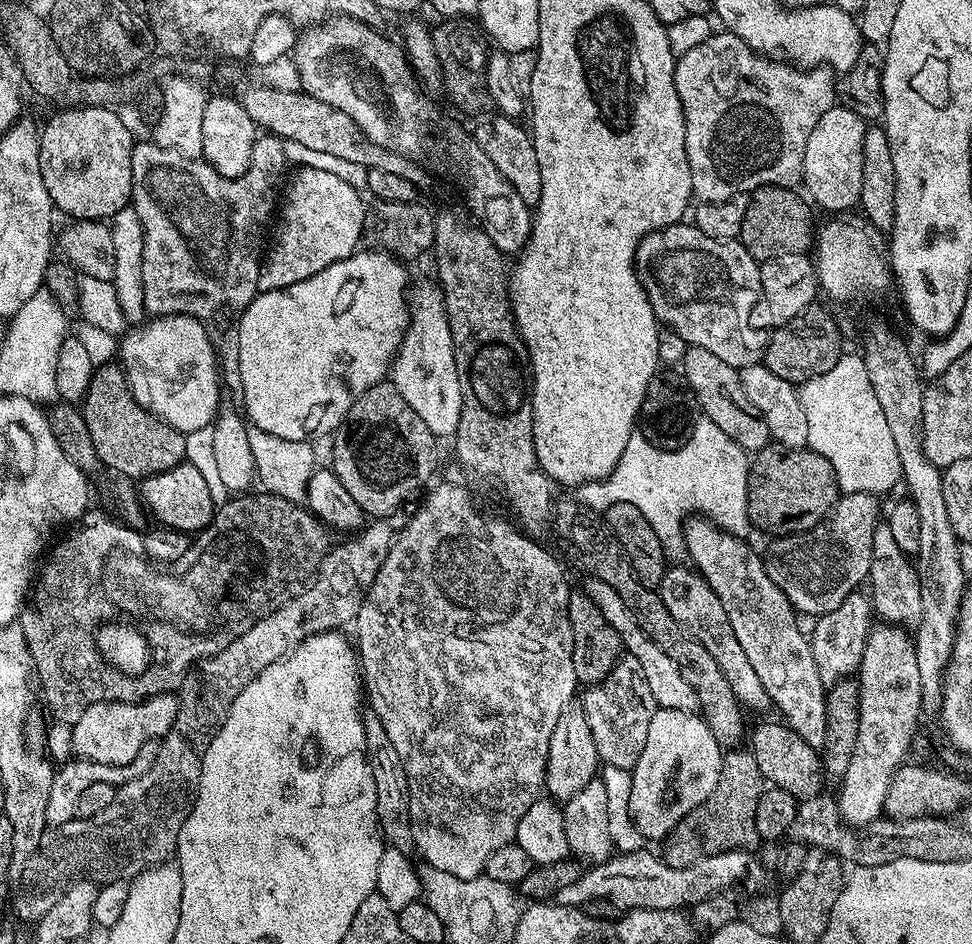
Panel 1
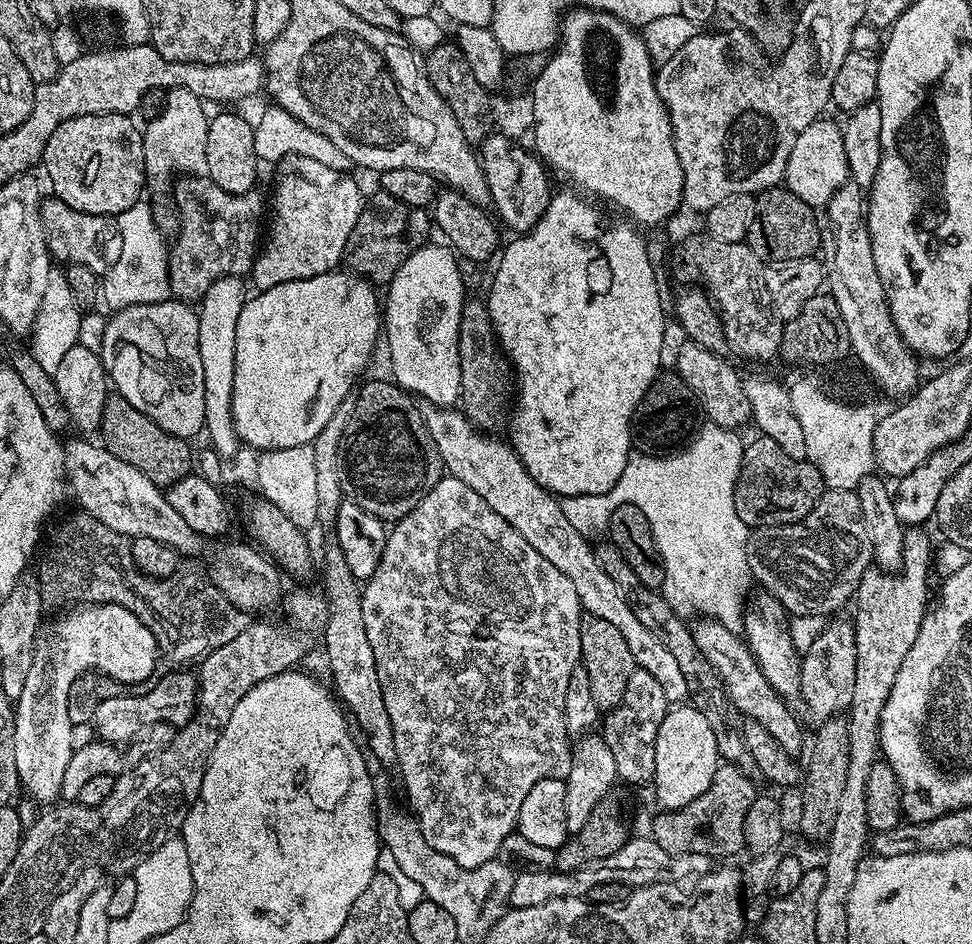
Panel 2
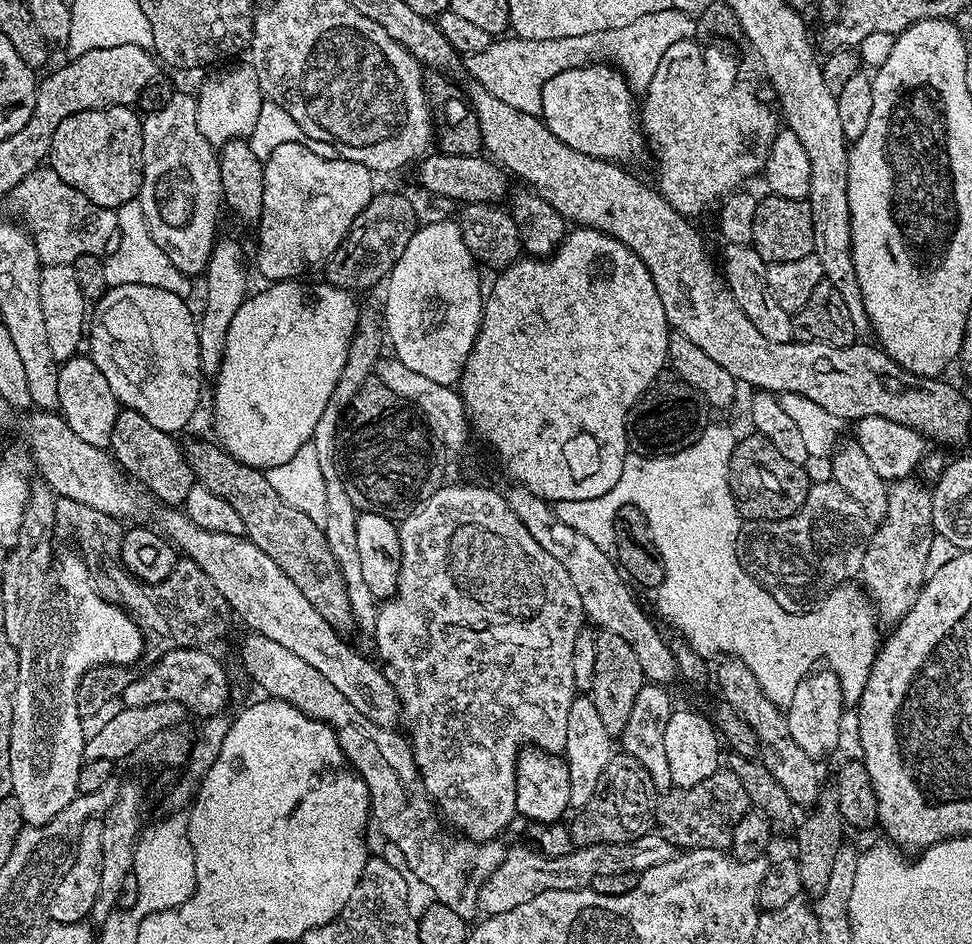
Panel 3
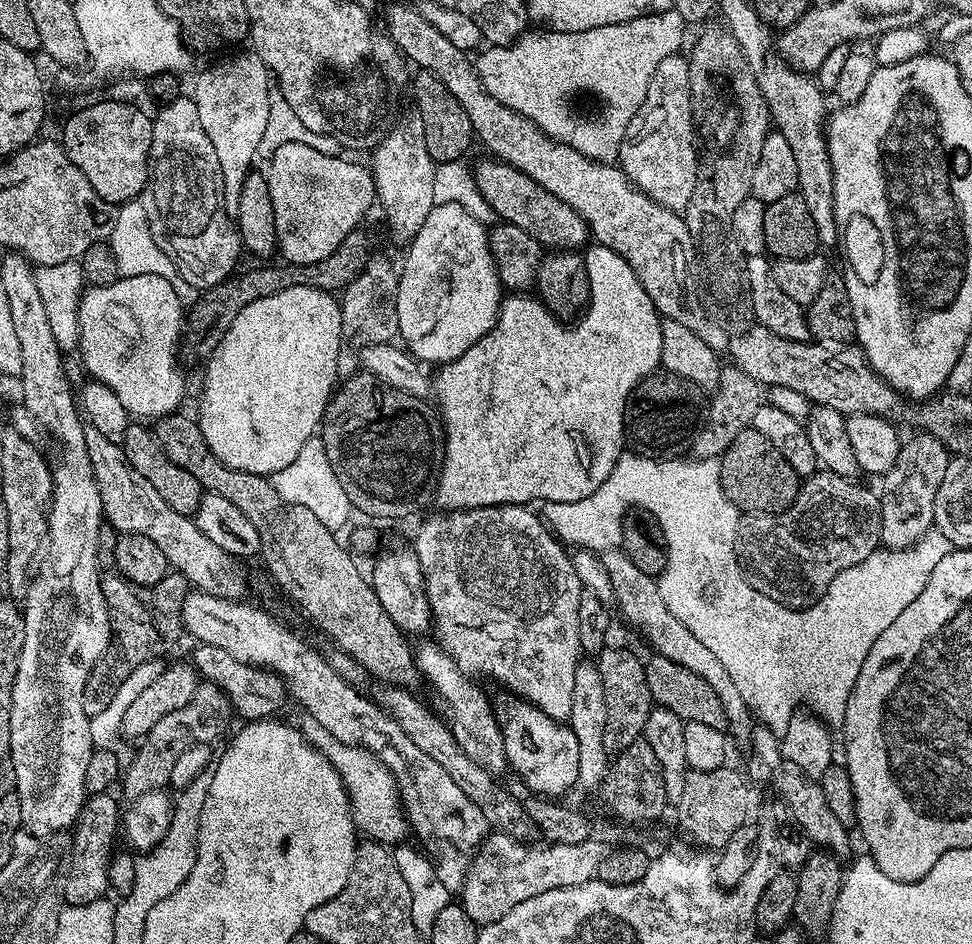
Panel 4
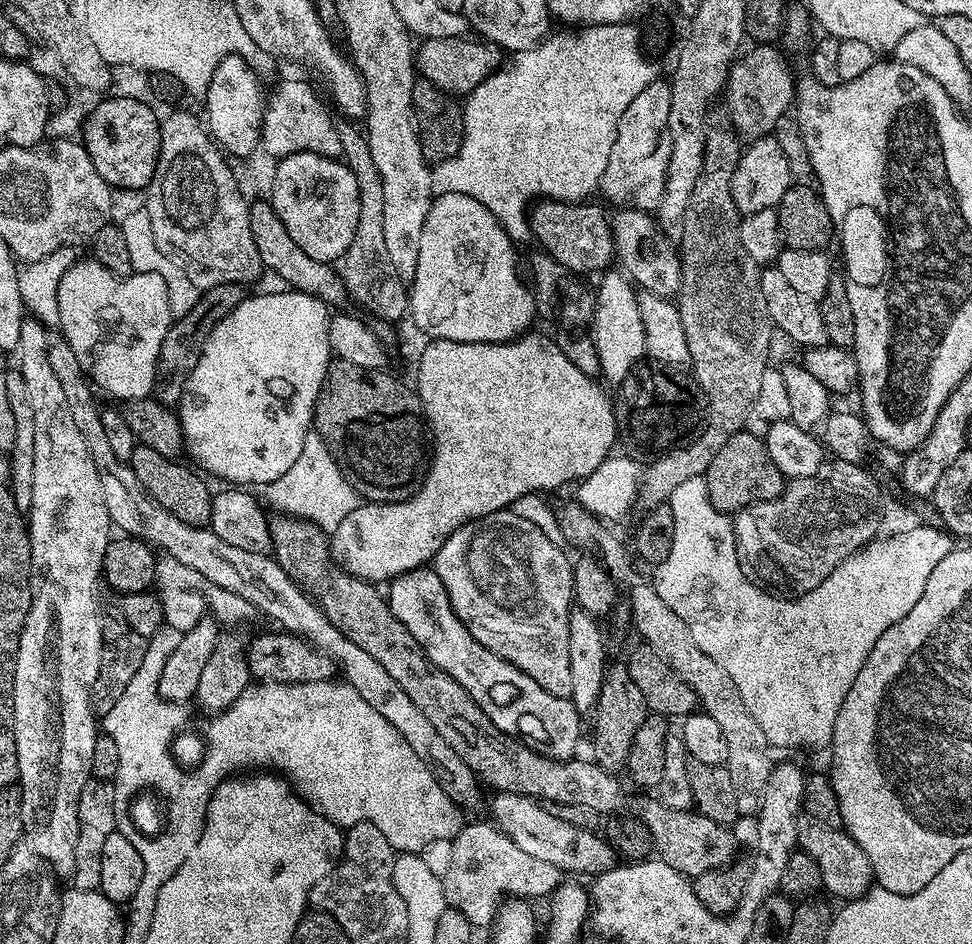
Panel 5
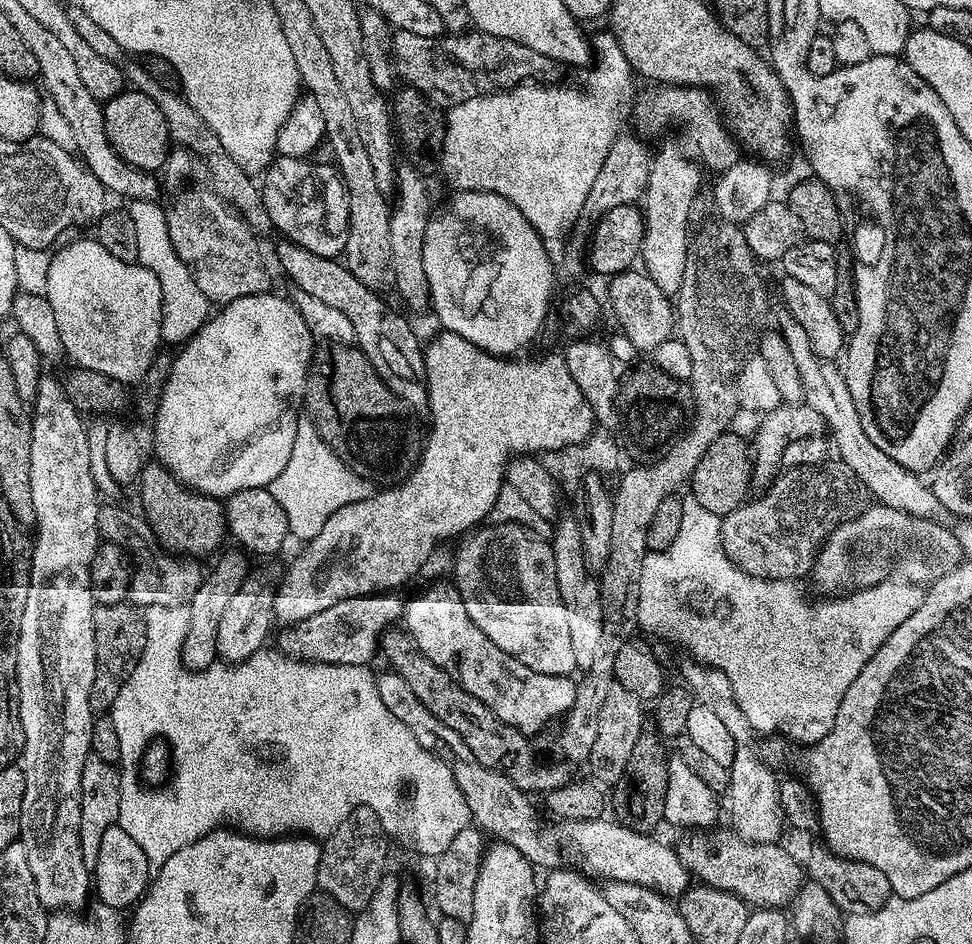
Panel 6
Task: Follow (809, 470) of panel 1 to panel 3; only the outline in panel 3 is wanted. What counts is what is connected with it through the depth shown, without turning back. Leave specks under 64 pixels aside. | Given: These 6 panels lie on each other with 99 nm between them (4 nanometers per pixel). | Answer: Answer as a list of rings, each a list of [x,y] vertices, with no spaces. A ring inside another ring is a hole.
[[[759,434],[751,435],[741,435],[737,439],[728,467],[728,481],[736,509],[745,521],[790,518],[790,514],[797,512],[808,497],[809,469],[803,464],[789,462],[772,445],[770,438]]]

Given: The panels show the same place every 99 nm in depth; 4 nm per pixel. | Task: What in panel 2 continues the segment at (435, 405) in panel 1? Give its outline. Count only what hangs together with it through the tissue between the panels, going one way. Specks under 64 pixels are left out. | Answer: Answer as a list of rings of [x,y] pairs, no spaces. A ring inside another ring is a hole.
[[[429,242],[414,250],[414,254],[410,254],[410,258],[398,266],[388,281],[388,297],[385,295],[382,300],[382,332],[386,340],[388,336],[388,356],[392,359],[391,379],[405,392],[421,401],[424,399],[429,405],[452,406],[460,399],[462,366],[458,354],[458,334],[462,326],[466,295],[464,276],[460,273],[461,261],[452,248],[440,244]]]

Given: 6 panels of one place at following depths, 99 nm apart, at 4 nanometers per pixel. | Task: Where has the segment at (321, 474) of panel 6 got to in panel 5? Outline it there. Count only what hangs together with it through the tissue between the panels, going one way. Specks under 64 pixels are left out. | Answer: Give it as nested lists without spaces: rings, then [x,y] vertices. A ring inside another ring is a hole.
[[[315,434],[308,435],[306,442],[302,442],[302,450],[294,466],[290,466],[282,478],[274,478],[274,482],[266,486],[266,492],[269,500],[267,503],[272,503],[277,513],[314,522],[314,526],[321,528],[325,534],[338,530],[338,522],[342,522],[342,518],[346,518],[346,514],[350,514],[350,510],[362,502],[354,486],[346,482],[326,442]]]

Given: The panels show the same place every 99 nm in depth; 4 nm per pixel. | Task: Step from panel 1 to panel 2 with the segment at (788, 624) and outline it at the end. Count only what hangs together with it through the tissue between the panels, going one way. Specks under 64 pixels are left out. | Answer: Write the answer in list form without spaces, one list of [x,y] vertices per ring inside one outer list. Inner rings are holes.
[[[761,591],[759,595],[753,595],[747,601],[746,611],[742,617],[743,639],[758,662],[762,674],[766,674],[766,682],[770,682],[770,686],[774,686],[774,690],[789,706],[799,705],[801,703],[801,653],[798,648],[796,652],[796,644],[792,641],[791,634],[788,633],[788,624],[784,621],[786,613],[783,606],[769,592]]]

